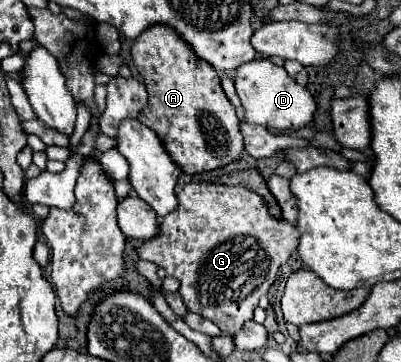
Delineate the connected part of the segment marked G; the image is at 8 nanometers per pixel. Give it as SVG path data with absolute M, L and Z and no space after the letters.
M191 182L177 194L179 206L161 220L161 234L139 248L139 258L149 260L163 268L167 276L181 282L179 294L191 312L201 314L215 322L225 334L237 334L241 326L253 318L253 310L259 298L267 294L275 282L277 270L297 250L299 232L285 220L277 220L269 214L263 198L247 188L229 188L223 184Z

